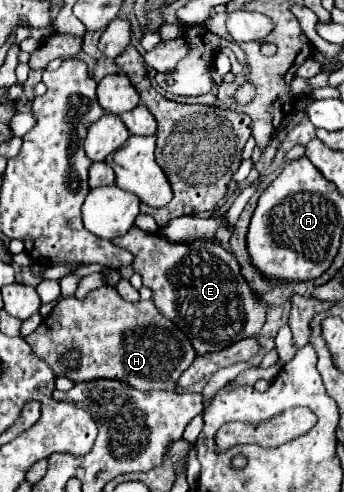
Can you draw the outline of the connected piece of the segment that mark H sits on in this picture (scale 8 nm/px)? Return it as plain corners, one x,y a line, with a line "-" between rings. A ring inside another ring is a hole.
103,286
87,294
85,300
77,300
75,296
57,302
51,316
43,318
43,322
37,326
33,334
29,334
27,344
31,350
53,370
55,376
65,376
73,382
87,382
87,380
117,380
125,382
131,388
137,388
141,392
149,390
175,390
177,380
181,374
191,366
195,360
195,350
189,342
189,338
161,312
155,308
151,300
139,300
139,302
127,302
123,300
115,288

